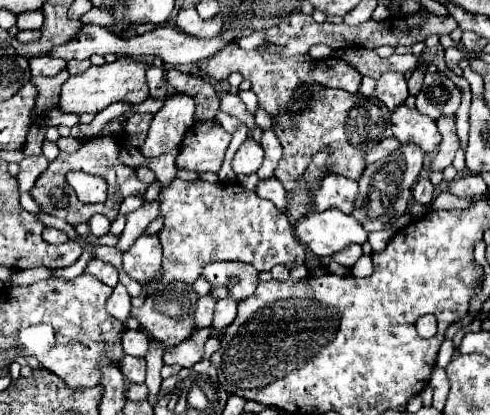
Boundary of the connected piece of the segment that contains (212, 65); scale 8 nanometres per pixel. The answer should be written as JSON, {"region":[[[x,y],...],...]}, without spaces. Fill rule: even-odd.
{"region":[[[230,43],[228,47],[224,47],[224,51],[218,51],[218,55],[214,55],[212,59],[206,61],[206,77],[222,77],[224,79],[224,77],[230,77],[234,71],[252,83],[252,91],[256,93],[260,107],[266,109],[272,115],[272,119],[280,121],[284,127],[292,125],[292,119],[286,115],[286,105],[292,103],[294,89],[300,83],[318,81],[324,87],[334,87],[334,89],[342,89],[348,93],[358,93],[358,87],[362,81],[362,75],[358,71],[354,71],[350,65],[346,65],[344,61],[334,59],[334,57],[320,59],[320,61],[314,61],[308,57],[304,63],[298,63],[298,57],[292,57],[292,59],[276,59],[274,63],[266,63],[262,59],[262,55],[258,53],[258,49],[244,51],[234,43]]]}

